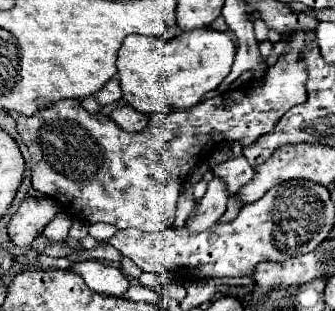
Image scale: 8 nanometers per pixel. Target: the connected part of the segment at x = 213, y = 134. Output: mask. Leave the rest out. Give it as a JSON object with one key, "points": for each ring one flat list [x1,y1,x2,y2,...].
{"points":[[293,31,289,35,289,49,279,57,279,61,267,67,261,81,249,81,221,95,215,95,187,111,171,113,167,117,153,117,141,133,127,133,113,123,113,119,101,113,87,113,79,99,59,101,53,107,41,109,39,113,27,117,19,115,17,131,31,153,31,185,35,191,53,197,65,213,87,223,109,223,117,229,141,229,141,231,163,231,173,225,177,199,181,185,191,171,217,143,221,131,233,131,233,141,255,143,261,135,271,131,277,121,291,107,307,101,305,81,307,67,303,67,303,47,315,41,313,31]]}

